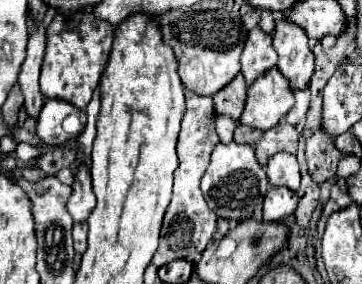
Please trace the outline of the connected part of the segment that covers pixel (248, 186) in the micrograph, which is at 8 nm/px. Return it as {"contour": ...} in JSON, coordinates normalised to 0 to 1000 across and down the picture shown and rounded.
{"contour":[[[599,504],[583,539],[583,574],[555,630],[555,673],[566,687],[572,722],[622,771],[682,771],[699,757],[704,729],[727,715],[727,694],[743,665],[743,630],[732,595],[715,581],[704,553],[704,518],[682,504]]]}

